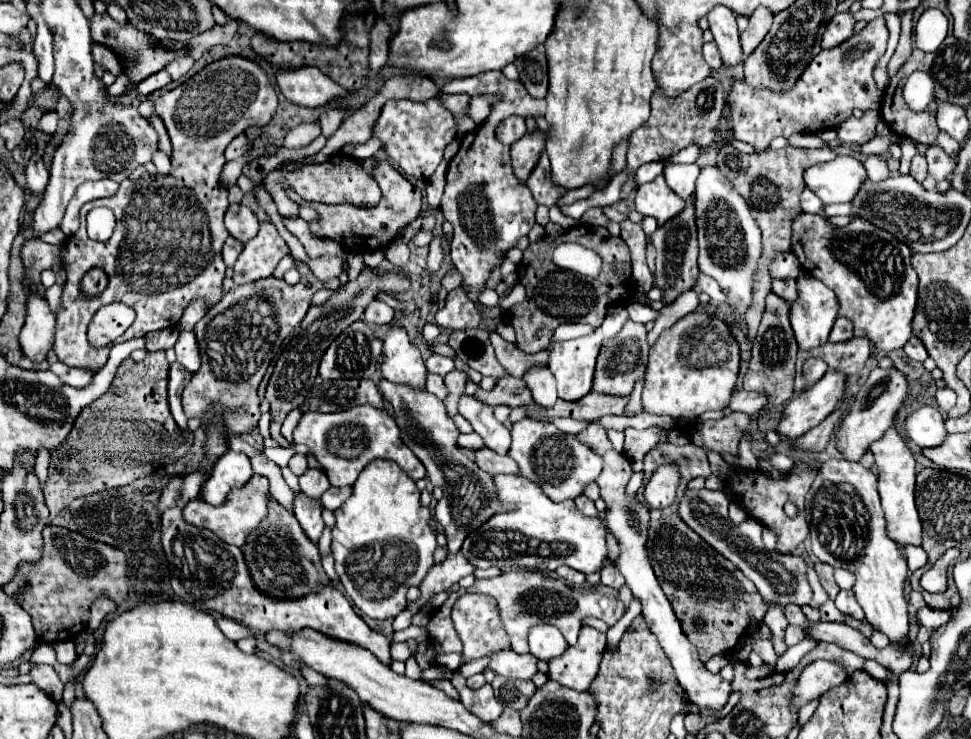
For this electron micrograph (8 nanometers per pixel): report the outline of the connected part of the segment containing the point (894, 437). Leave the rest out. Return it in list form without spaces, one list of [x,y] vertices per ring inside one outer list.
[[[895,420],[889,426],[889,430],[877,442],[869,446],[869,450],[873,452],[875,464],[879,470],[879,496],[881,496],[889,536],[903,546],[907,544],[921,546],[921,520],[919,520],[915,503],[916,462],[909,450],[907,440],[897,430]]]

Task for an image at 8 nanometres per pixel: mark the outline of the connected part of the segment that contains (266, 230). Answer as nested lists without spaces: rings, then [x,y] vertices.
[[[263,222],[259,234],[251,238],[233,266],[233,282],[249,284],[273,274],[283,256],[289,254],[289,246],[279,236],[271,222]]]

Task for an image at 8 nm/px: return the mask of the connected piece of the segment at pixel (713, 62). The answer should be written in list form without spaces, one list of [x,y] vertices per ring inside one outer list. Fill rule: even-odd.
[[[715,42],[703,44],[703,58],[705,58],[705,62],[709,64],[711,72],[717,72],[717,70],[721,68],[721,58],[719,58],[719,50],[717,50]]]

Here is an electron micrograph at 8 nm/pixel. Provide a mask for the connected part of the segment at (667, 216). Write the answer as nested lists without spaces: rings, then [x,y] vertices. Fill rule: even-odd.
[[[657,176],[649,184],[641,184],[637,190],[635,210],[643,216],[653,216],[659,222],[659,226],[663,226],[663,222],[675,218],[675,214],[679,214],[683,210],[683,206],[687,206],[687,202],[681,200],[665,184],[663,176]]]

